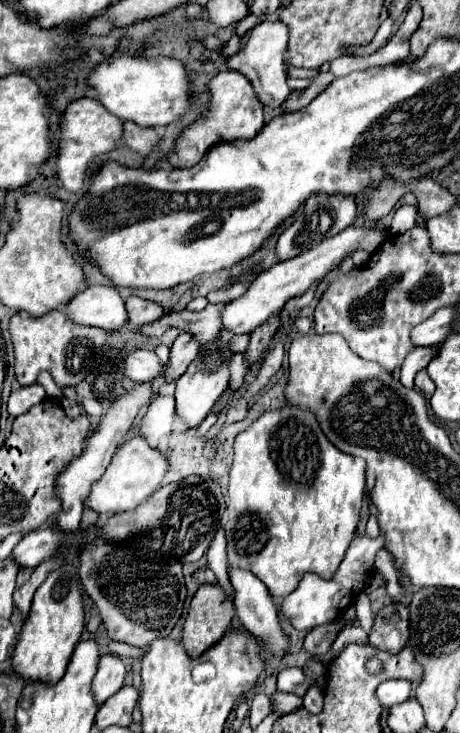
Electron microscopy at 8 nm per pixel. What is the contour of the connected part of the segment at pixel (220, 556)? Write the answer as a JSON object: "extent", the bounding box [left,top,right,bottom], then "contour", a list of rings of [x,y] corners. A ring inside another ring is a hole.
{"extent":[208,527,232,593],"contour":[[[219,527],[216,532],[216,537],[210,545],[210,551],[208,551],[208,567],[216,573],[218,577],[218,583],[228,591],[232,593],[232,585],[228,581],[228,559],[226,559],[226,536],[222,527]]]}

